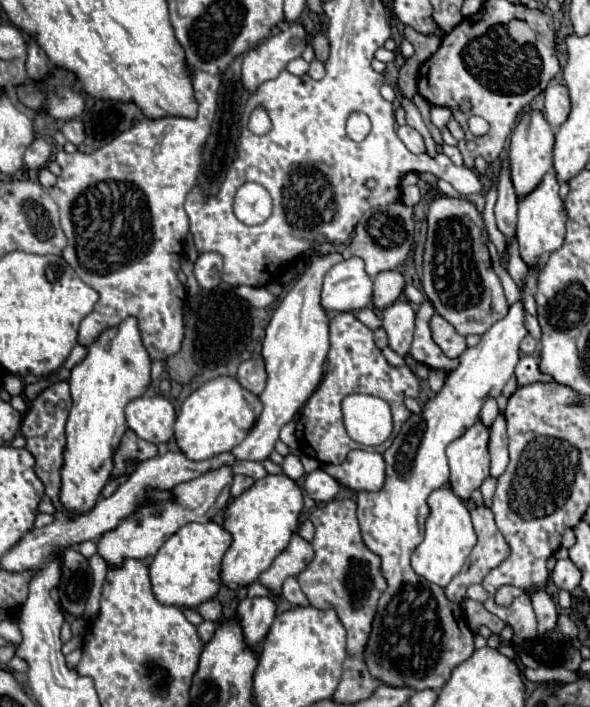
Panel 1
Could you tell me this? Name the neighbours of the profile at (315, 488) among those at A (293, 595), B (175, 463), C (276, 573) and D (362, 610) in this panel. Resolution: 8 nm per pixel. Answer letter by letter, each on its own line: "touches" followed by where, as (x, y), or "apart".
A: apart
B: apart
C: apart
D: touches (325, 502)

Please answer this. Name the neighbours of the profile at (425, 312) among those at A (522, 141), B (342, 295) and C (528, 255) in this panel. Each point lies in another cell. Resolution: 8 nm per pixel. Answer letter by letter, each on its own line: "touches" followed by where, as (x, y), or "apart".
A: apart
B: apart
C: apart

